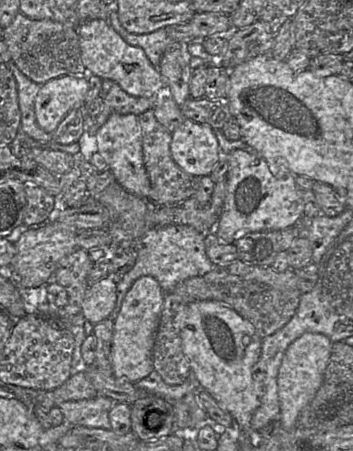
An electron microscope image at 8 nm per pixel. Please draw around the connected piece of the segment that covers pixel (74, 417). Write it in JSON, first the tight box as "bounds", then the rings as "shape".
{"bounds":[58,395,114,430],"shape":[[[98,395],[93,399],[62,402],[58,407],[63,413],[64,421],[72,426],[109,430],[109,413],[114,403],[112,399]]]}

